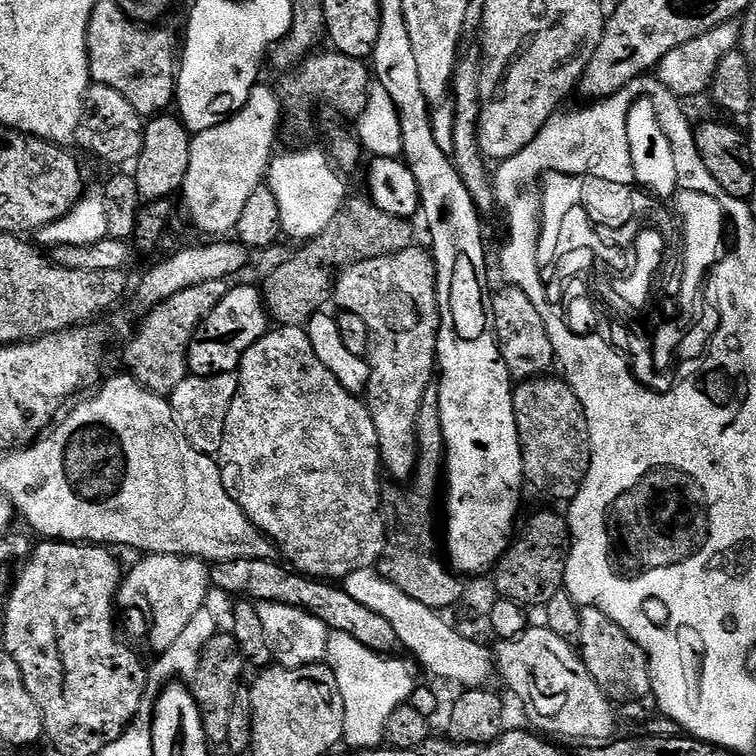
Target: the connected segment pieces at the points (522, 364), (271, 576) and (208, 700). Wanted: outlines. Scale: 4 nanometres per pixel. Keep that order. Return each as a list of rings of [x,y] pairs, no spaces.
[[[504,286],[500,293],[497,291],[493,295],[492,328],[496,331],[500,353],[513,381],[534,380],[553,371],[552,364],[557,363],[557,358],[550,342],[550,334],[546,334],[542,314],[534,310],[534,304],[530,302],[530,298],[526,298],[521,288]]]
[[[234,559],[209,567],[209,585],[248,602],[294,606],[318,618],[318,622],[325,624],[329,632],[350,634],[350,638],[362,642],[362,646],[381,654],[395,653],[392,651],[398,648],[398,641],[386,618],[379,617],[372,610],[366,610],[366,606],[358,606],[358,602],[354,602],[354,598],[350,598],[350,594],[346,594],[343,587],[333,586],[319,578],[305,577],[284,568],[274,560]]]
[[[217,632],[202,650],[198,658],[198,666],[191,673],[190,691],[198,706],[198,714],[202,720],[202,730],[206,734],[209,745],[226,745],[226,734],[230,730],[230,710],[234,710],[234,694],[242,687],[240,675],[246,669],[246,661],[240,655],[238,642],[231,633]]]

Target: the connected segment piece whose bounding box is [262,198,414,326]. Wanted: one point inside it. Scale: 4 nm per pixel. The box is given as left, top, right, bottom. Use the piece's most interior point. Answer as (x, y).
(294, 291)

